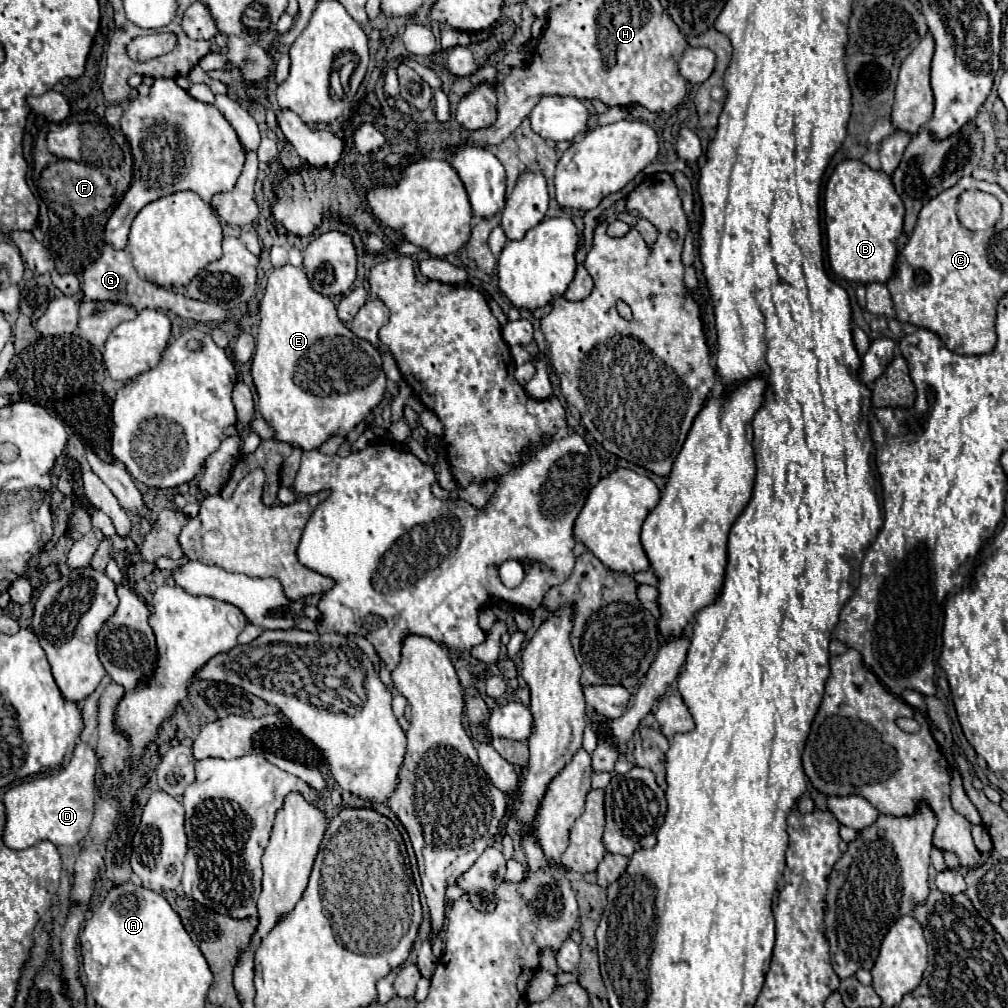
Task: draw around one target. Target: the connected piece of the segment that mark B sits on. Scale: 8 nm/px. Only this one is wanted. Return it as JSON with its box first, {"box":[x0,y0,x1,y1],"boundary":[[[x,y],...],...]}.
{"box":[825,159,903,285],"boundary":[[[855,159],[839,163],[825,187],[827,257],[833,273],[859,285],[887,283],[895,273],[903,215],[903,201],[883,171],[873,171],[869,165]]]}

